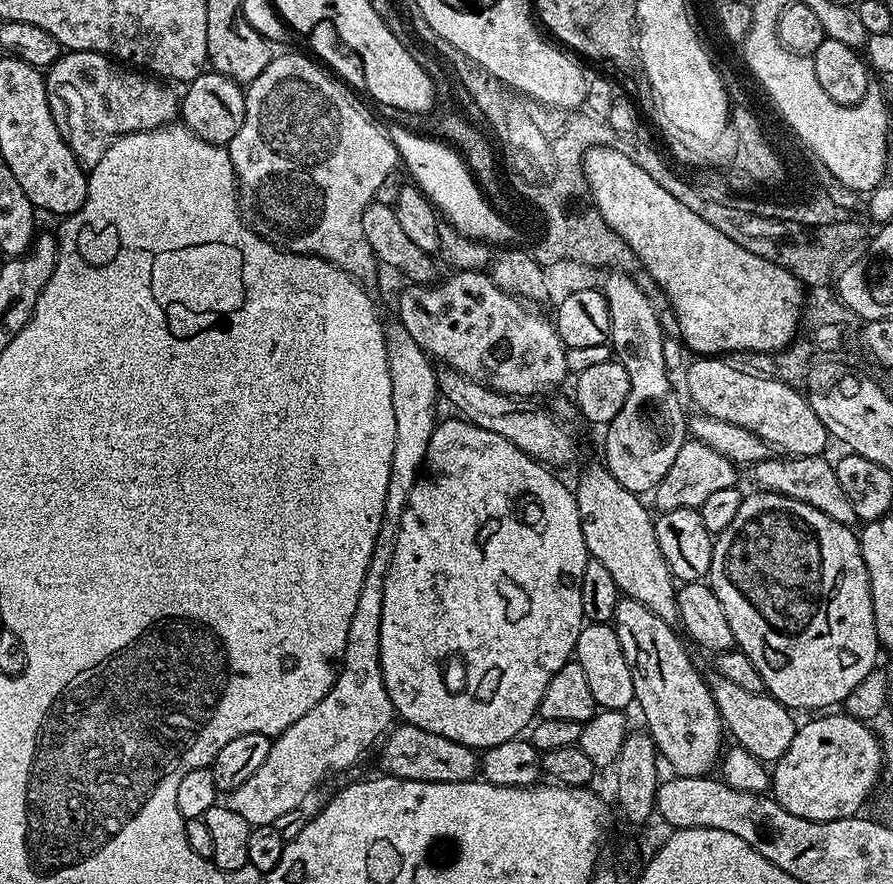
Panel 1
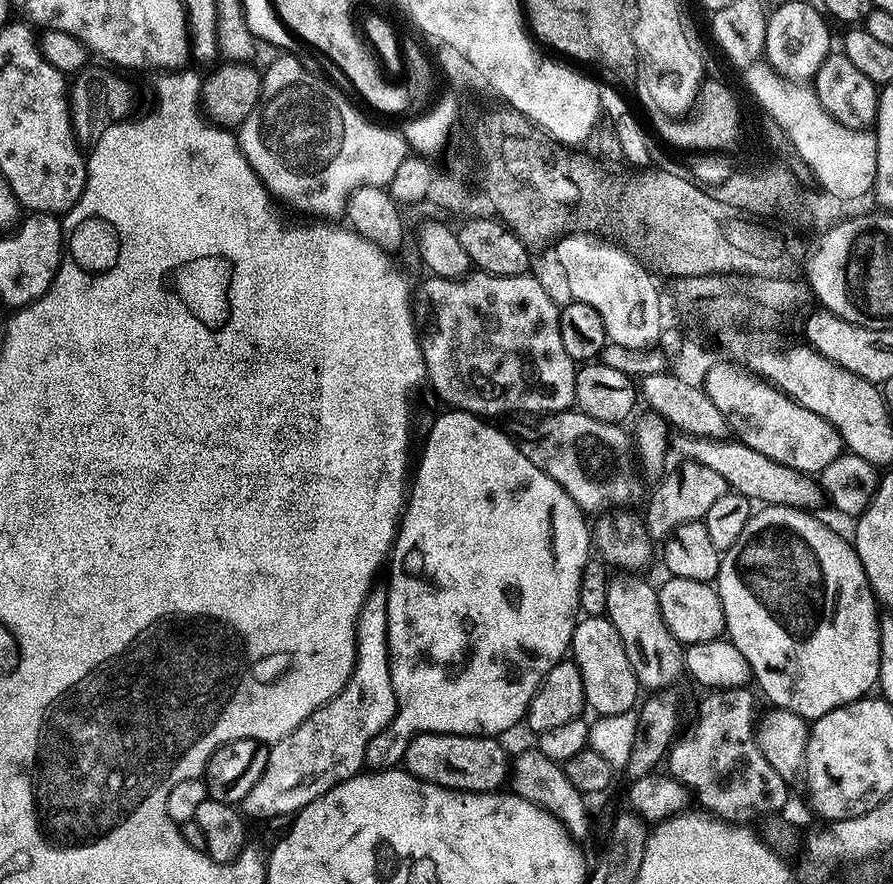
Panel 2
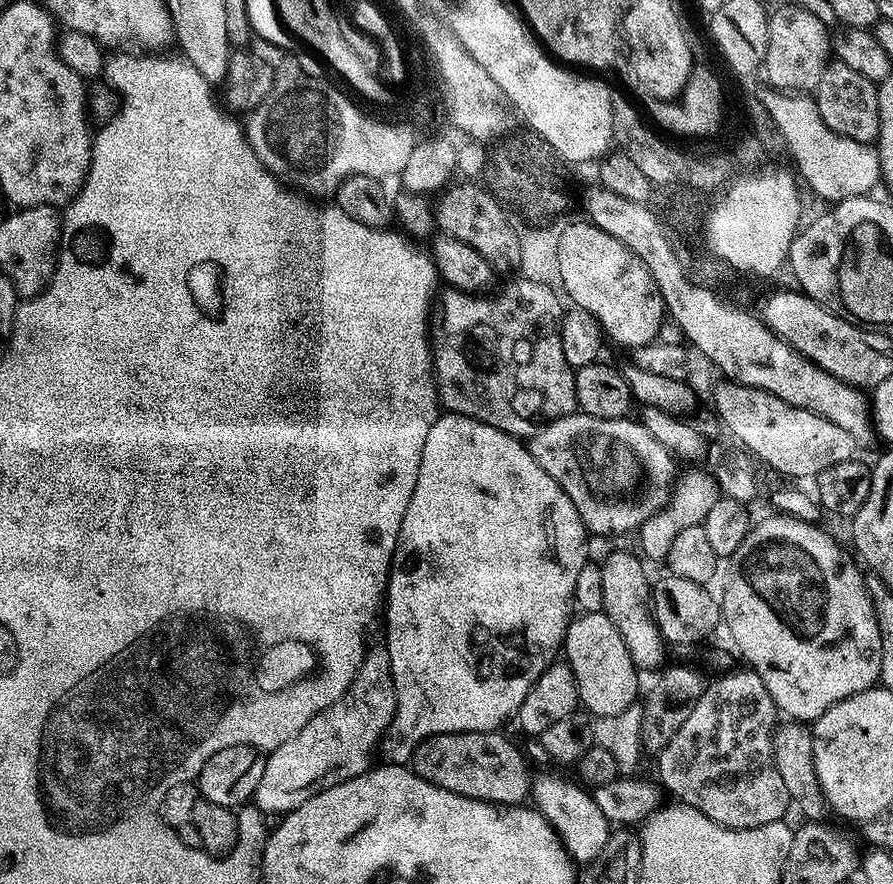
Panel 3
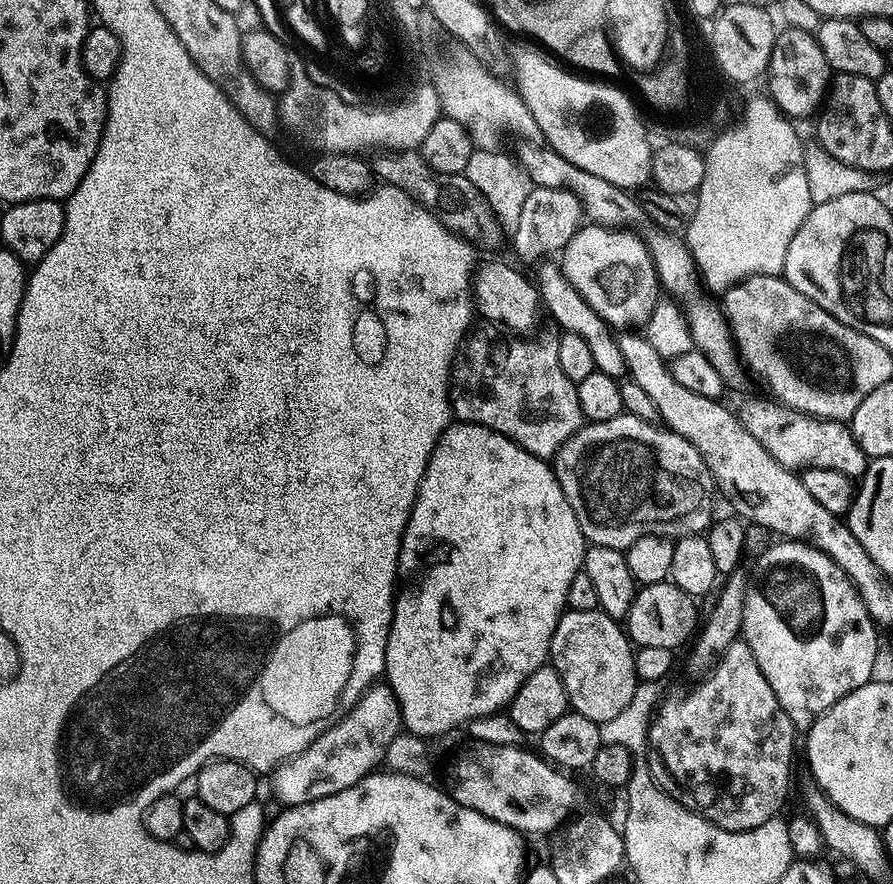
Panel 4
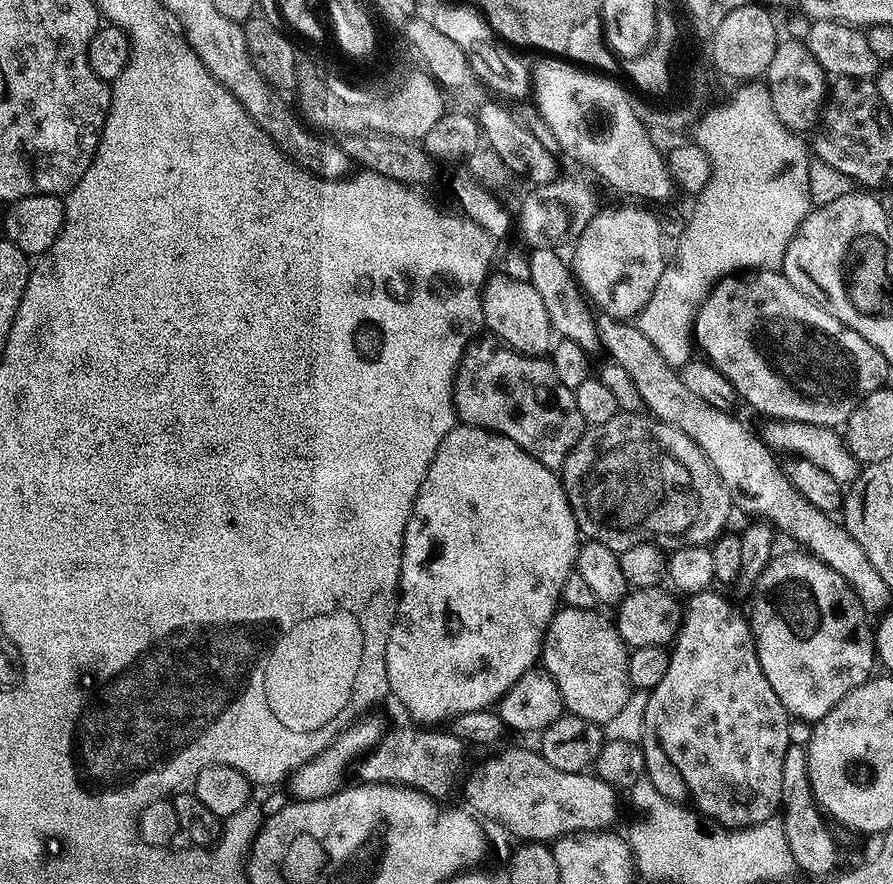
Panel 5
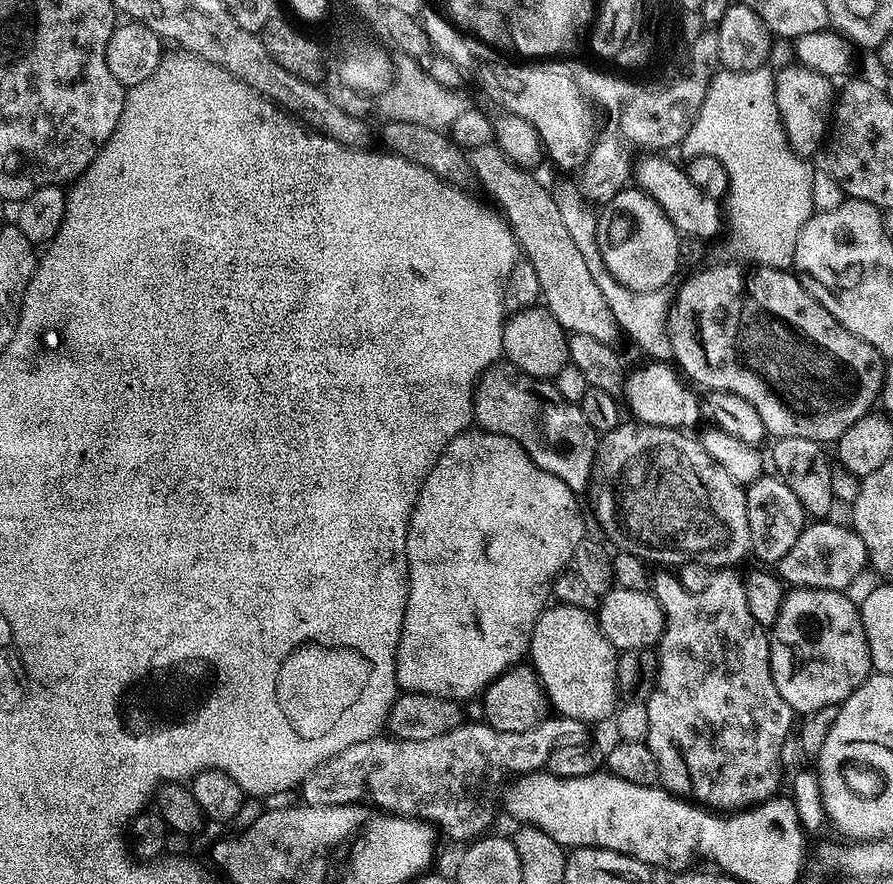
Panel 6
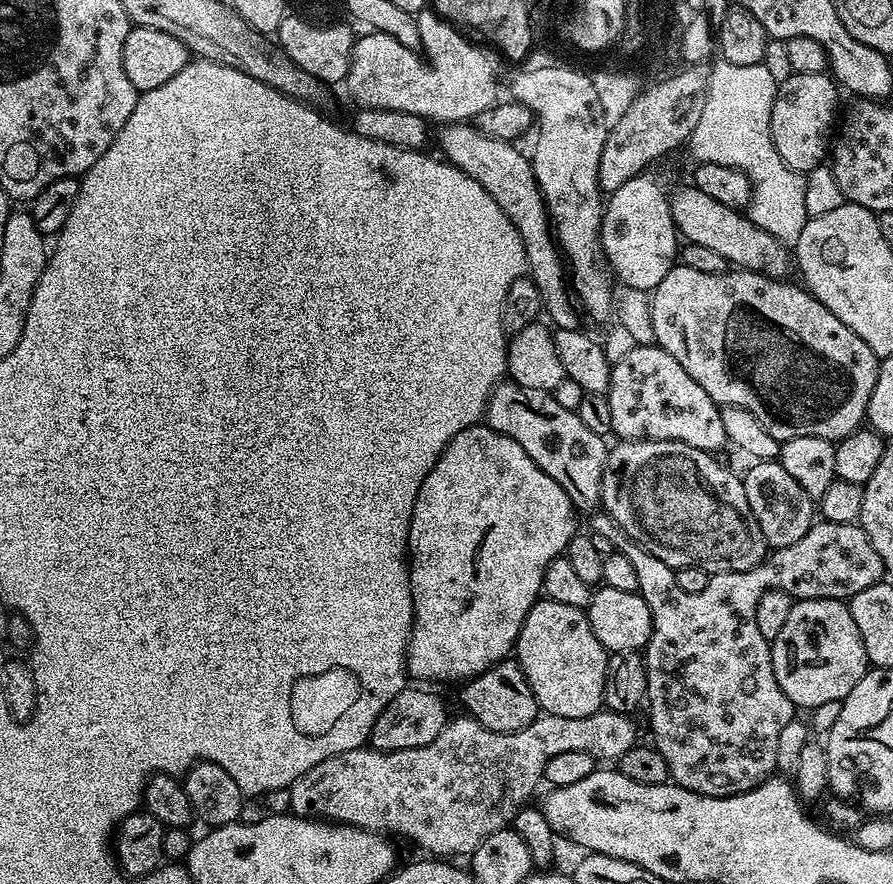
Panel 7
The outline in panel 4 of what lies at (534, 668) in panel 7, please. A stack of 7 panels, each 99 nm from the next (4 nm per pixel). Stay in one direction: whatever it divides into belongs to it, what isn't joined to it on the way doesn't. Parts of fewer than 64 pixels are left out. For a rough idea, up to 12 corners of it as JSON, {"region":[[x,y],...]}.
{"region":[[565,611],[550,660],[571,711],[610,722],[638,683],[627,631]]}

